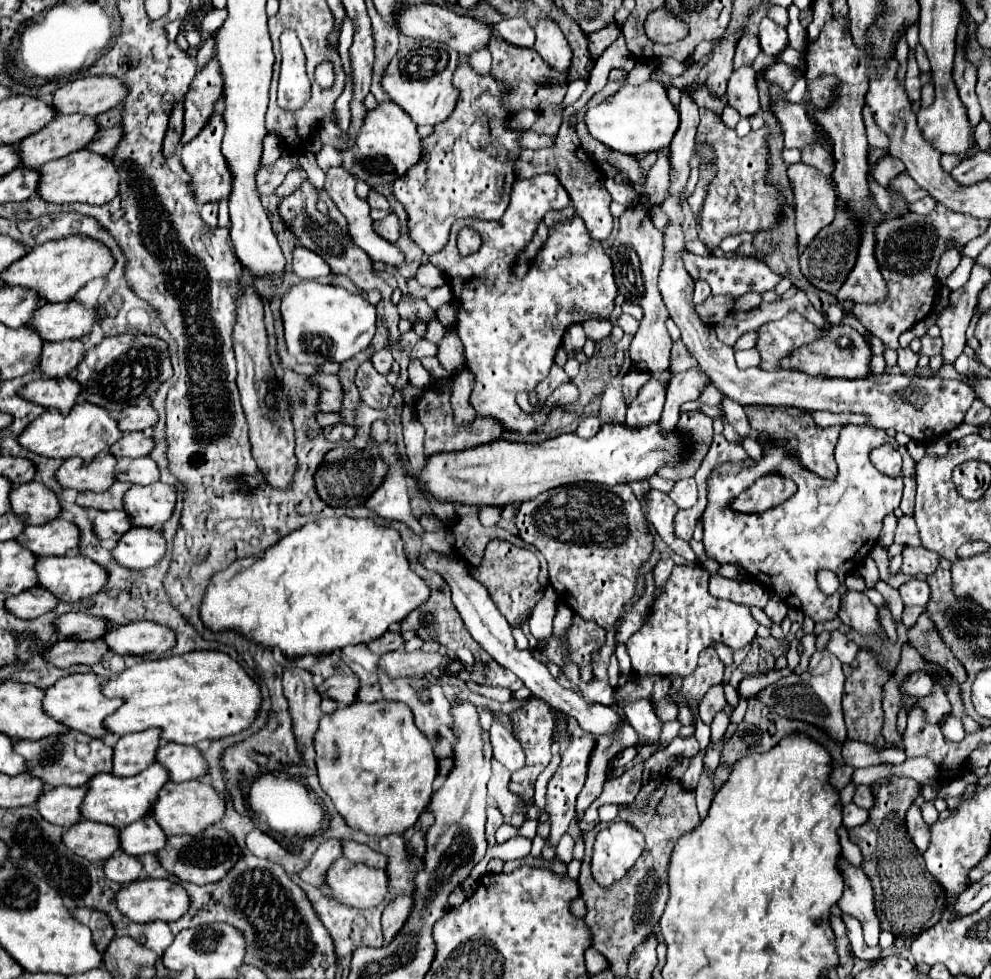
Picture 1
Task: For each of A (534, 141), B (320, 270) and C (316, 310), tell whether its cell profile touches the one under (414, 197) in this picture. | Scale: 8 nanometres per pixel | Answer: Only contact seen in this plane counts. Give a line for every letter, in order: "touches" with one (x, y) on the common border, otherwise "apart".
A: touches (518, 142)
B: apart
C: apart

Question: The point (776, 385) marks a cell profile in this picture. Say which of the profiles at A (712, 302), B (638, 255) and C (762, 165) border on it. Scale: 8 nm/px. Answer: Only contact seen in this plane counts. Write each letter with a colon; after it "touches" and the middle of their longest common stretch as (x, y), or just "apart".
A: touches (700, 317)
B: touches (658, 274)
C: touches (697, 127)

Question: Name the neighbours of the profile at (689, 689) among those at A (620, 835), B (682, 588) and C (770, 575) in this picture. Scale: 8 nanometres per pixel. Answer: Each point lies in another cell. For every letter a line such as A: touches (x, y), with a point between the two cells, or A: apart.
A: apart
B: touches (697, 661)
C: apart

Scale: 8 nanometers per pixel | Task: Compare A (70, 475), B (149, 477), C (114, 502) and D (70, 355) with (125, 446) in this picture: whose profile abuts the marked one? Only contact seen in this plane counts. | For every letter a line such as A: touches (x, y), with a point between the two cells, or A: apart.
A: touches (112, 454)
B: touches (134, 457)
C: apart
D: apart

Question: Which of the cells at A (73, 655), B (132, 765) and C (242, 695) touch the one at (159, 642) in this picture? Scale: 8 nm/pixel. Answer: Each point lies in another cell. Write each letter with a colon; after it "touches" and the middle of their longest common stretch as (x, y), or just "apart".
A: touches (106, 644)
B: apart
C: touches (159, 655)

